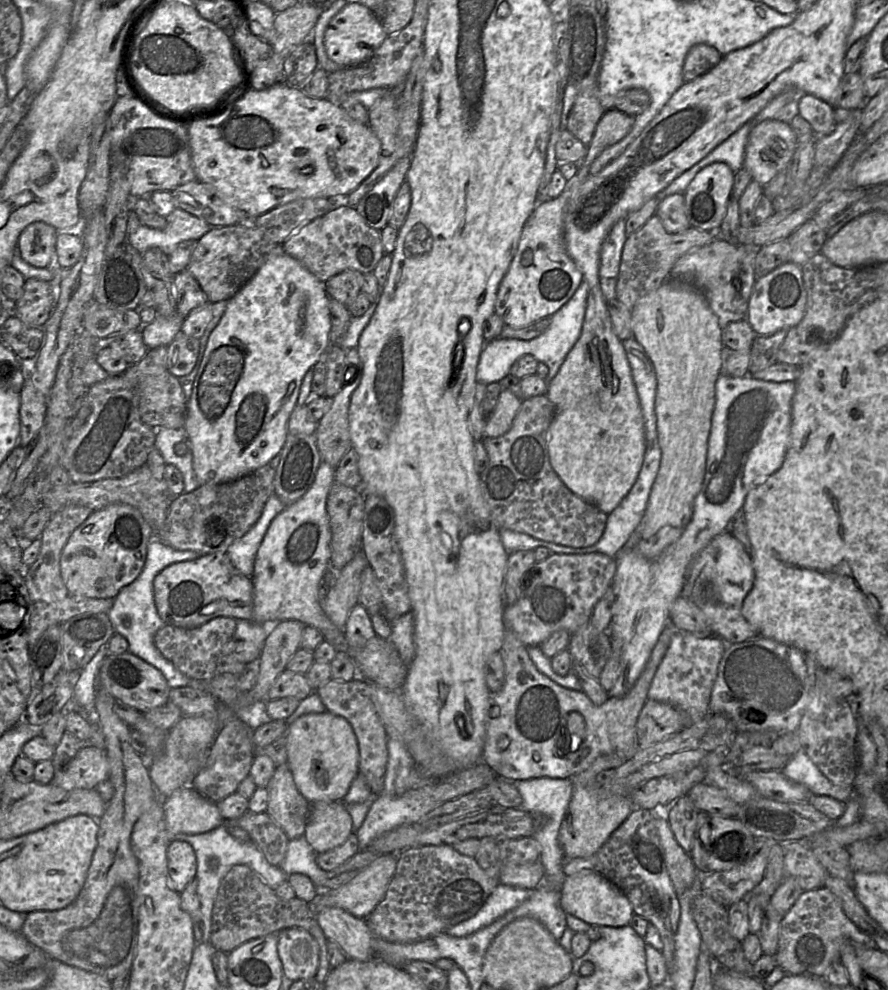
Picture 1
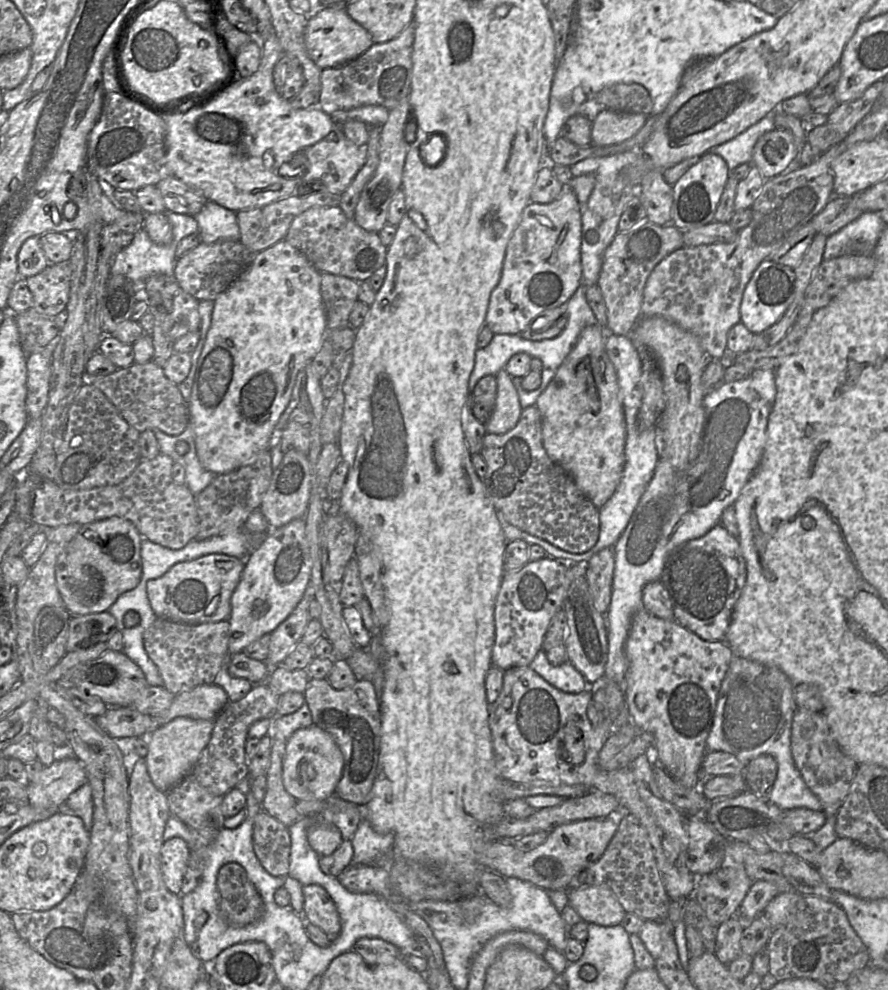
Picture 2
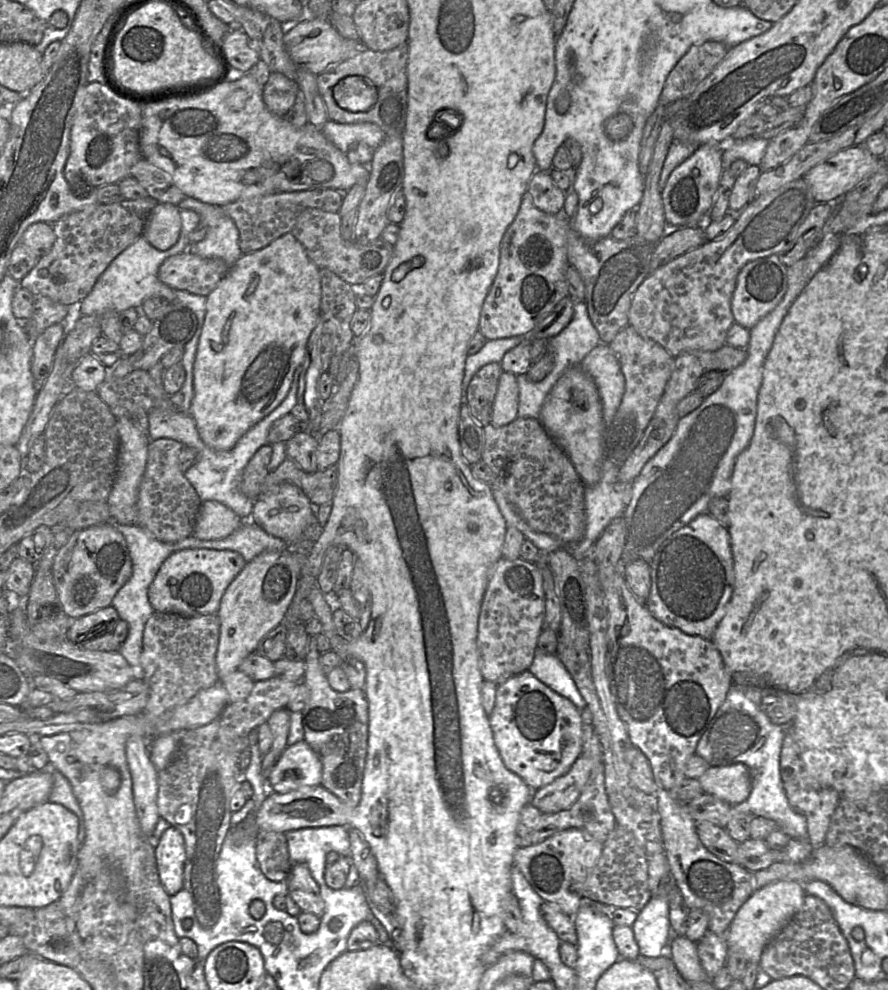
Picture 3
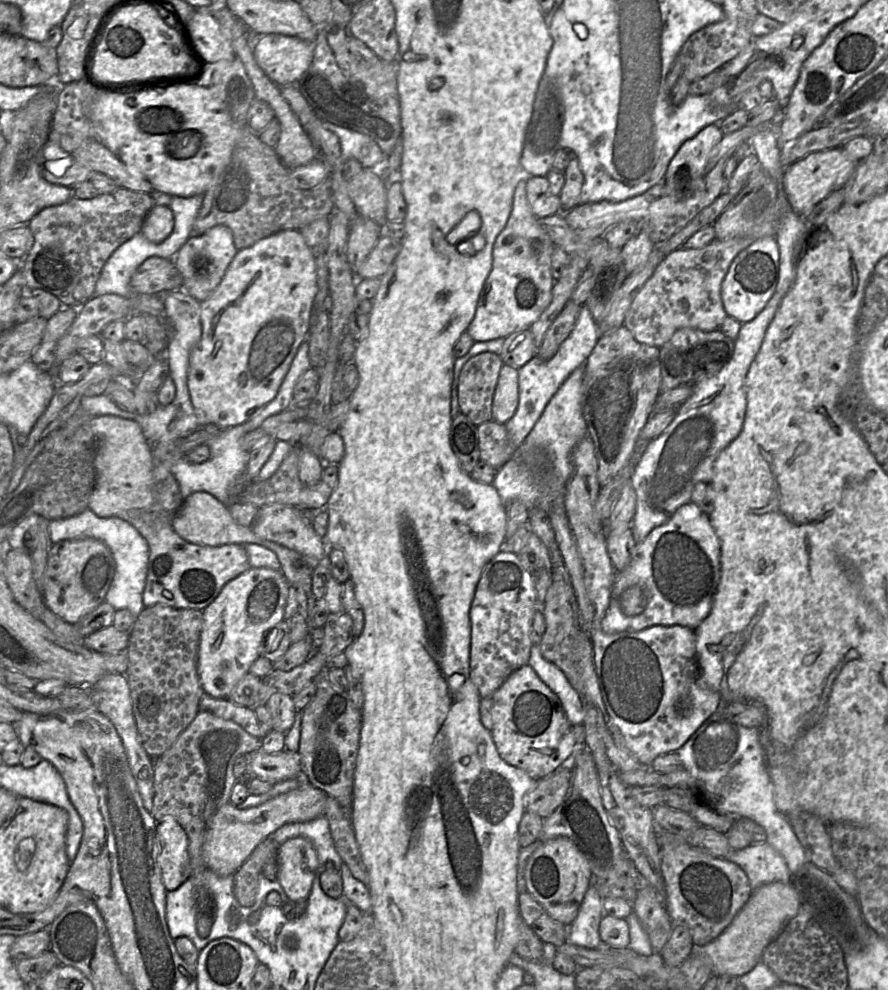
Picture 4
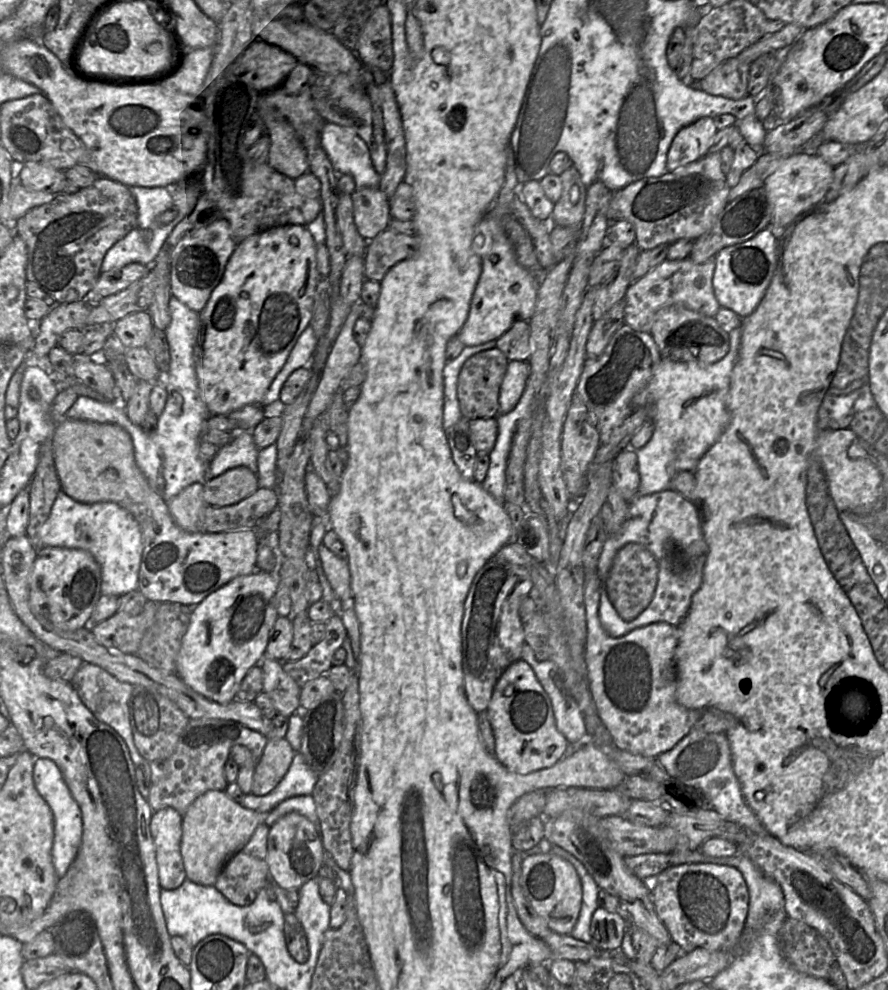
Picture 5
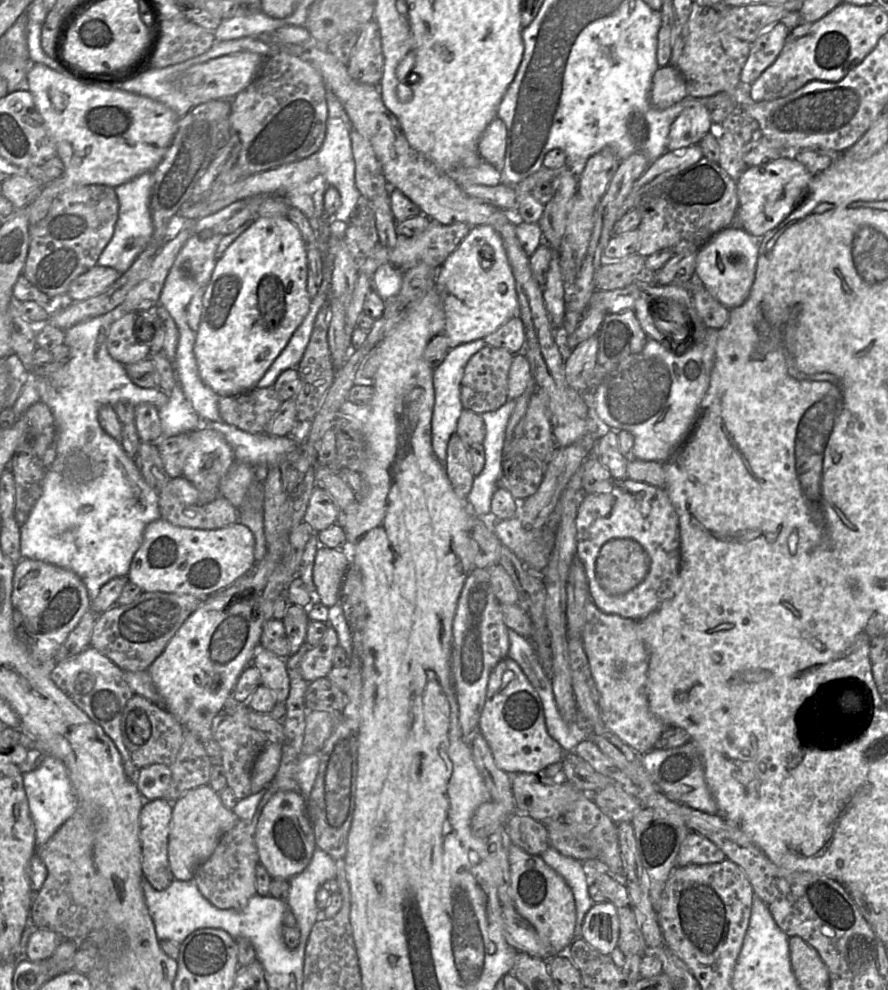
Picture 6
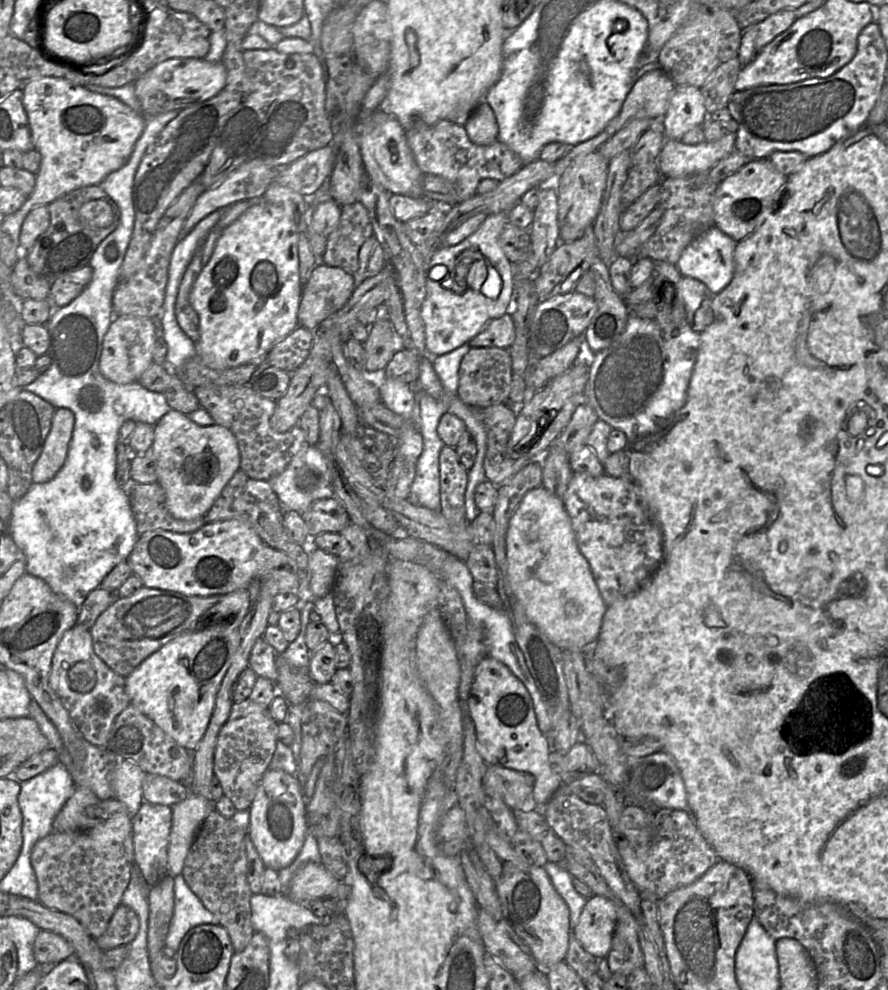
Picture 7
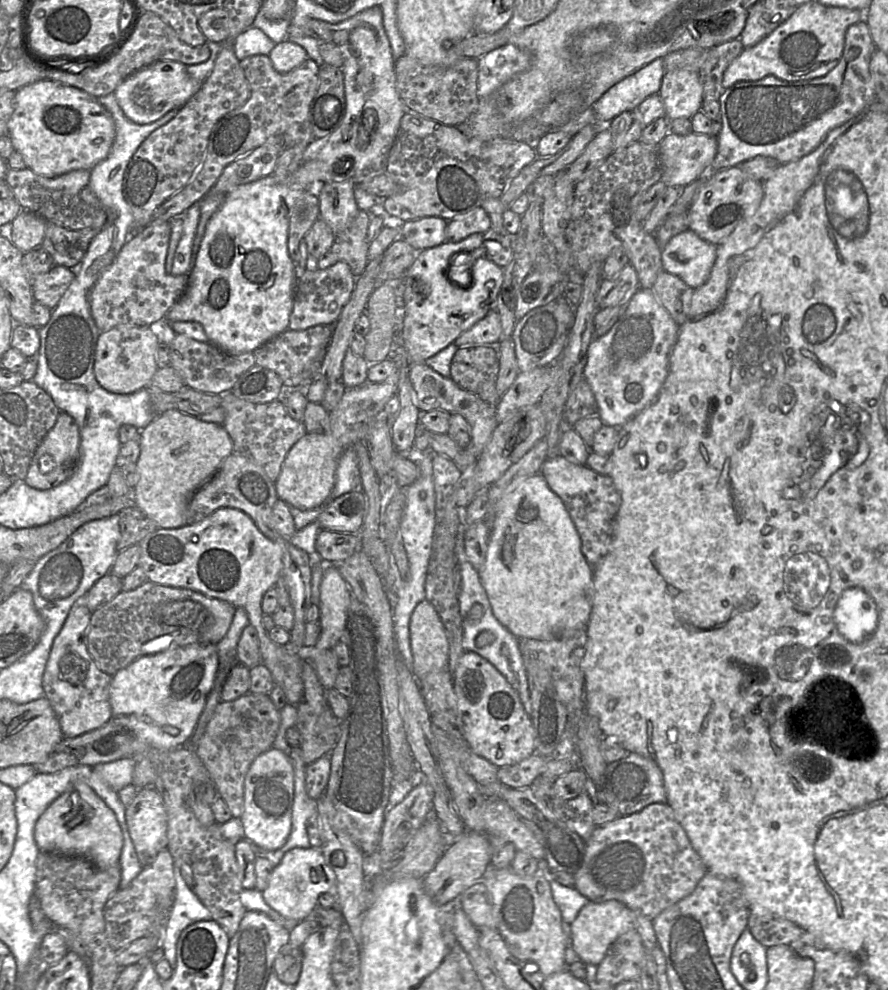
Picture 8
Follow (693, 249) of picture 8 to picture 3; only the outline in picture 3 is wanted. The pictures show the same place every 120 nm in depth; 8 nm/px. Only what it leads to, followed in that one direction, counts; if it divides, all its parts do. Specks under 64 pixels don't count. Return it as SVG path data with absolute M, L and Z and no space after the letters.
M776 254L753 260L740 270L731 299L731 310L736 323L752 329L780 303L787 290L787 267Z

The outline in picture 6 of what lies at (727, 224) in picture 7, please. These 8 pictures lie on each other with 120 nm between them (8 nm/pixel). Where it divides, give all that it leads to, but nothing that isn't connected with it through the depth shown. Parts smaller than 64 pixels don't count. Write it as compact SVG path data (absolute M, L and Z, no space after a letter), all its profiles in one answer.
M793 155L748 167L736 181L738 207L734 225L761 238L798 207L808 192L812 177Z

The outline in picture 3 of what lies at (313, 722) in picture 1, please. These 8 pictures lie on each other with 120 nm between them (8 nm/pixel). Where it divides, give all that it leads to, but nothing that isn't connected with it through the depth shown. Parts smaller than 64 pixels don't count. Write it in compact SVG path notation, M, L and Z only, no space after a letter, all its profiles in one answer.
M301 740L287 746L268 777L268 789L286 793L303 786L321 785L322 763L317 753Z

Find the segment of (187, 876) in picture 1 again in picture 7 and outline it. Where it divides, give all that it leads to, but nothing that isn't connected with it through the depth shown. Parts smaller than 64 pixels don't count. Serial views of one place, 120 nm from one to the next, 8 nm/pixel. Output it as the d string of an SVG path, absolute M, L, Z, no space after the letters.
M143 801L132 818L134 863L149 886L158 884L168 874L168 844L172 825L172 807Z

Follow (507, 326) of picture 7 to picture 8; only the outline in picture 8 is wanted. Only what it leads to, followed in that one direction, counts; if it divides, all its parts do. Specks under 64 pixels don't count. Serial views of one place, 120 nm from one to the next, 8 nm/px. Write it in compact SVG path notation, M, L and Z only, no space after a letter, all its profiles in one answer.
M491 310L471 328L460 334L453 343L458 347L469 344L495 347L500 345L501 333L500 316L495 310Z

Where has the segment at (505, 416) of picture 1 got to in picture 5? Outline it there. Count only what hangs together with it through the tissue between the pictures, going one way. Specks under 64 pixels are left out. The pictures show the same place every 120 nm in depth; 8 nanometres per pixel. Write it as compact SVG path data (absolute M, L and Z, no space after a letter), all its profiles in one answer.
M509 361L503 376L498 396L498 414L514 409L526 386L529 366L526 361Z

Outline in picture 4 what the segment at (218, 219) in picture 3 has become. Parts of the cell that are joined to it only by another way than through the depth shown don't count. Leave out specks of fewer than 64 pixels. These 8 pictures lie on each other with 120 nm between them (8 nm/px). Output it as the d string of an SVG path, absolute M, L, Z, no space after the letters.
M217 225L200 235L192 235L175 255L175 266L182 276L182 289L199 302L205 301L220 284L237 253L230 228Z

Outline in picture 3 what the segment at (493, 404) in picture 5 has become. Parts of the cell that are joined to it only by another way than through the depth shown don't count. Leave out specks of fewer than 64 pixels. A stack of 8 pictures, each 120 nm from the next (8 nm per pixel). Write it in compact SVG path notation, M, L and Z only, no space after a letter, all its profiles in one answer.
M488 363L473 375L468 385L468 406L473 419L481 427L490 423L492 406L501 372L500 363Z

